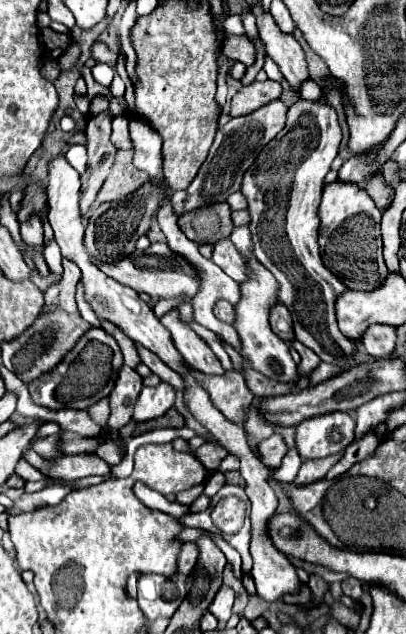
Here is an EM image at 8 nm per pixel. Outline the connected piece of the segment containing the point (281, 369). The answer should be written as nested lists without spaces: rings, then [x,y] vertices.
[[[235,227],[231,237],[229,237],[237,249],[241,249],[241,253],[245,253],[245,257],[249,257],[249,261],[253,261],[253,269],[257,269],[257,273],[253,273],[253,281],[245,281],[245,285],[241,285],[241,301],[235,305],[237,309],[237,321],[233,323],[233,327],[237,329],[239,337],[241,337],[241,349],[243,355],[247,357],[249,365],[253,369],[257,369],[259,373],[263,373],[269,379],[281,381],[281,383],[297,383],[297,365],[293,363],[291,355],[289,355],[289,347],[285,345],[283,339],[279,339],[271,327],[269,327],[269,311],[271,307],[277,303],[277,283],[273,281],[273,275],[253,259],[253,241],[251,241],[251,233],[249,227]]]

